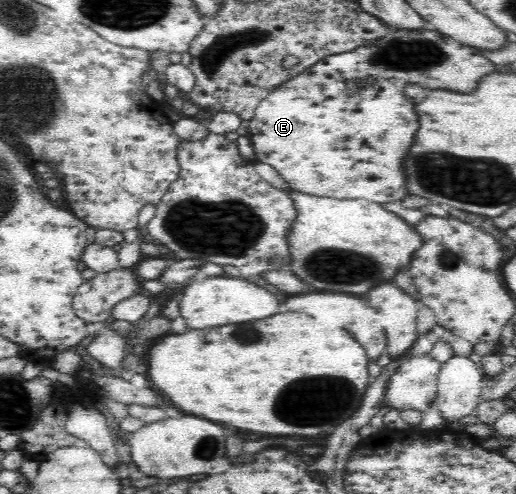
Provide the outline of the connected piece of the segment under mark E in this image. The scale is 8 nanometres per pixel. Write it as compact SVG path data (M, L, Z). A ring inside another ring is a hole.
M391 29L384 38L352 52L319 60L294 80L268 92L249 120L246 133L255 152L255 161L273 166L290 188L301 193L338 200L366 199L380 204L403 200L409 192L408 176L402 172L402 158L418 130L414 104L404 96L404 88L414 82L422 88L472 92L482 76L496 72L496 66L482 55L480 49L462 44L440 31L395 30Z

